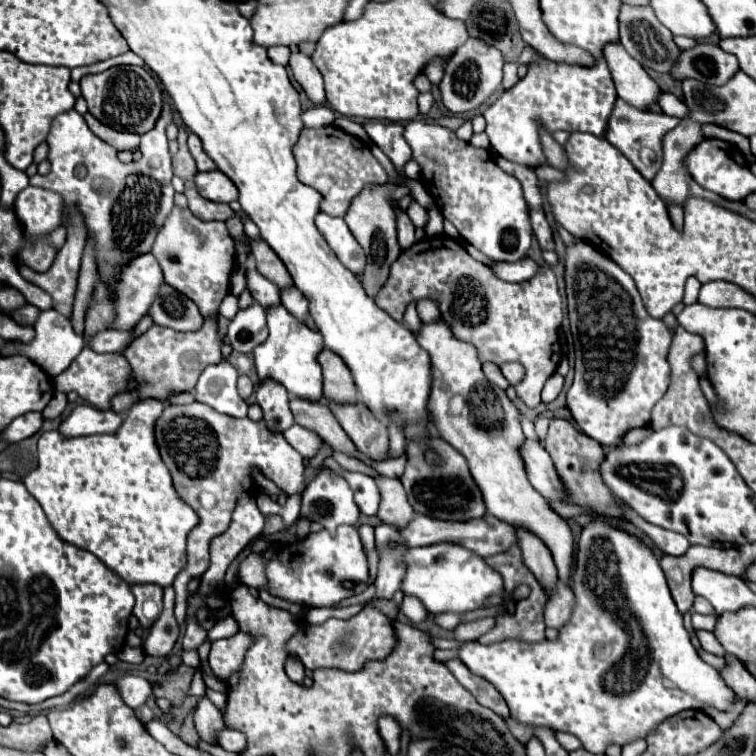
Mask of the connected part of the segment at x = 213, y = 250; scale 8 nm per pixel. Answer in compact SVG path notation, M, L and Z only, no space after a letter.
M174 206L150 252L158 260L166 284L198 304L202 316L216 316L222 298L230 292L230 272L236 256L234 240L224 222L204 222L190 210Z

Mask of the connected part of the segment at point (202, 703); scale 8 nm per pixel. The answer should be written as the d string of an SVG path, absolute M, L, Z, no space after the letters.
M206 696L198 700L198 706L194 710L194 724L196 724L200 738L208 744L214 744L214 732L222 730L222 726L226 728L222 720L222 712Z

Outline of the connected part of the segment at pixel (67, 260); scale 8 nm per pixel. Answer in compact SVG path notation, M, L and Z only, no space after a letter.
M72 206L68 210L68 224L66 224L66 242L64 246L60 248L56 260L54 260L54 266L46 272L46 274L36 274L34 270L28 270L26 266L22 268L22 276L36 284L38 288L46 290L52 298L54 298L54 306L60 314L64 314L66 318L72 314L72 302L74 302L74 292L76 292L76 282L78 282L78 270L80 270L80 258L82 258L82 250L84 250L84 242L86 242L86 222L82 218L82 212Z

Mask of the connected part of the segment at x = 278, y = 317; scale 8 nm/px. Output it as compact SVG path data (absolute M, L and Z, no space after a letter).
M282 306L266 308L268 320L268 338L254 348L256 372L260 382L274 380L282 384L290 396L304 400L320 400L322 398L322 368L318 364L318 352L322 350L322 334L306 328L306 324L298 322L288 310Z

